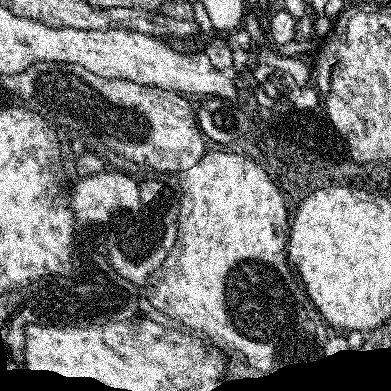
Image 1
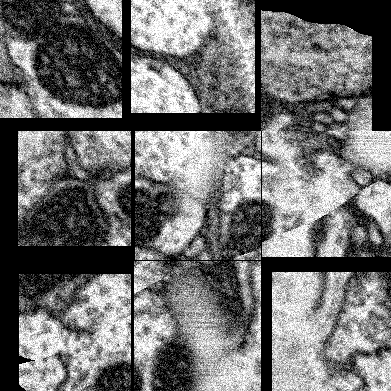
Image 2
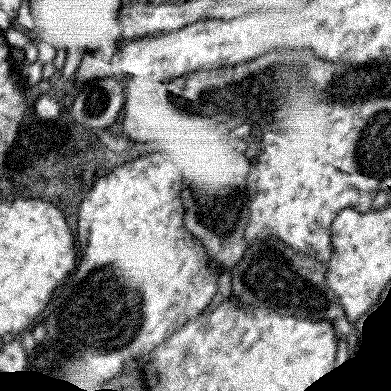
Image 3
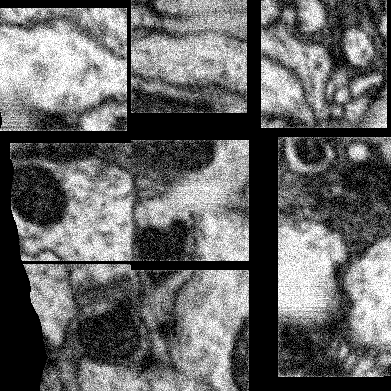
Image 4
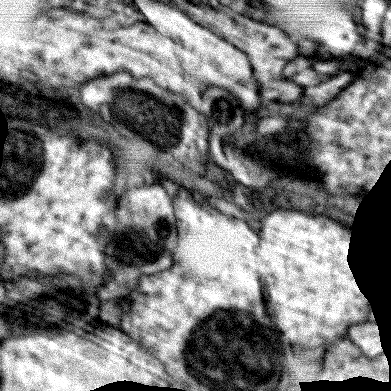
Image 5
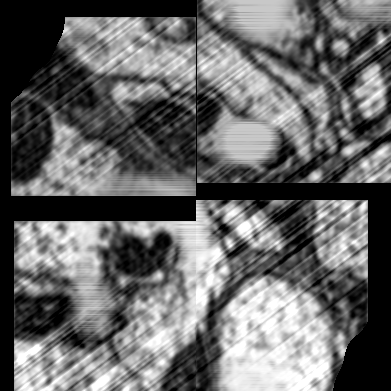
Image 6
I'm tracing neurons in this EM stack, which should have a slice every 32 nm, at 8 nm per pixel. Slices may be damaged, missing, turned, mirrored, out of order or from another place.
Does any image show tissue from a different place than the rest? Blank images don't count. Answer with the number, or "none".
none

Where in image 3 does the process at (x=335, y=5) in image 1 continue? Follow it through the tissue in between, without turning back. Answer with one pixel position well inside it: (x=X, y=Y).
(x=7, y=1)

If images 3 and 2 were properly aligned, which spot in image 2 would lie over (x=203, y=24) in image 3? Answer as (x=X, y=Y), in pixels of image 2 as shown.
(x=314, y=295)

